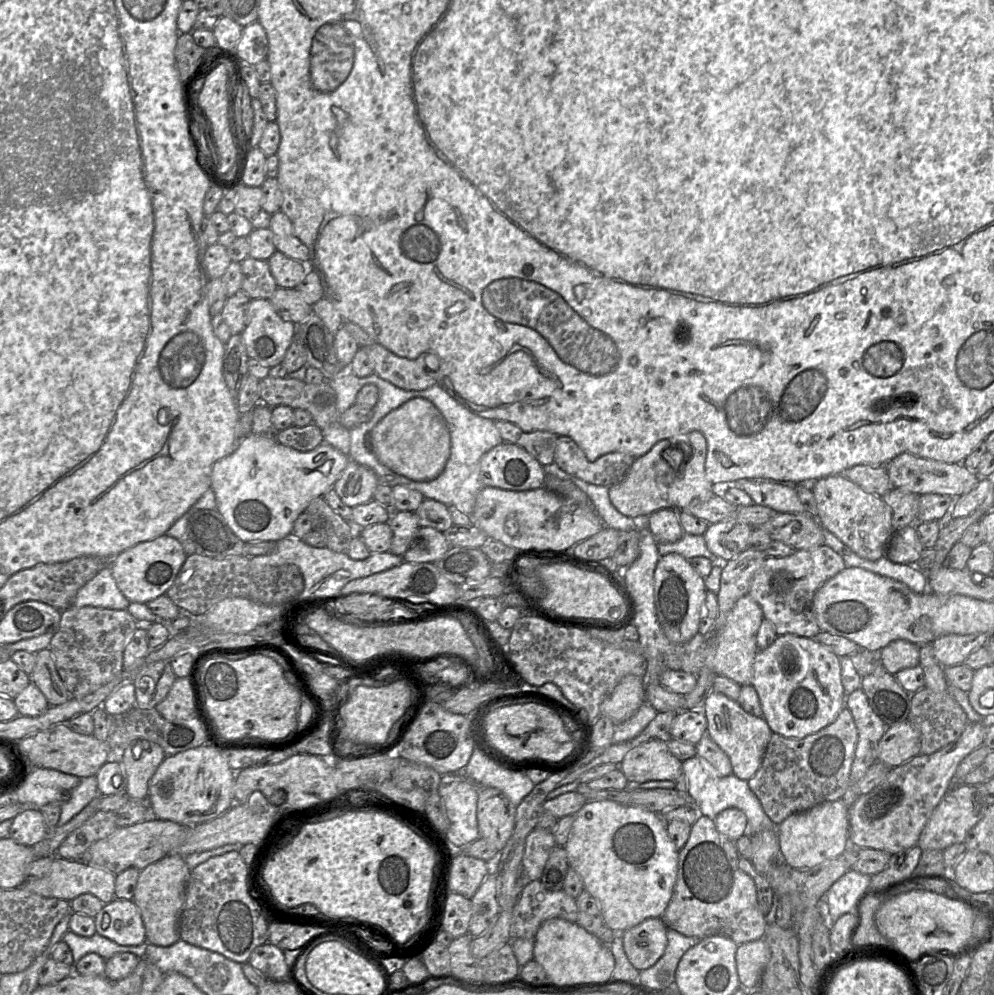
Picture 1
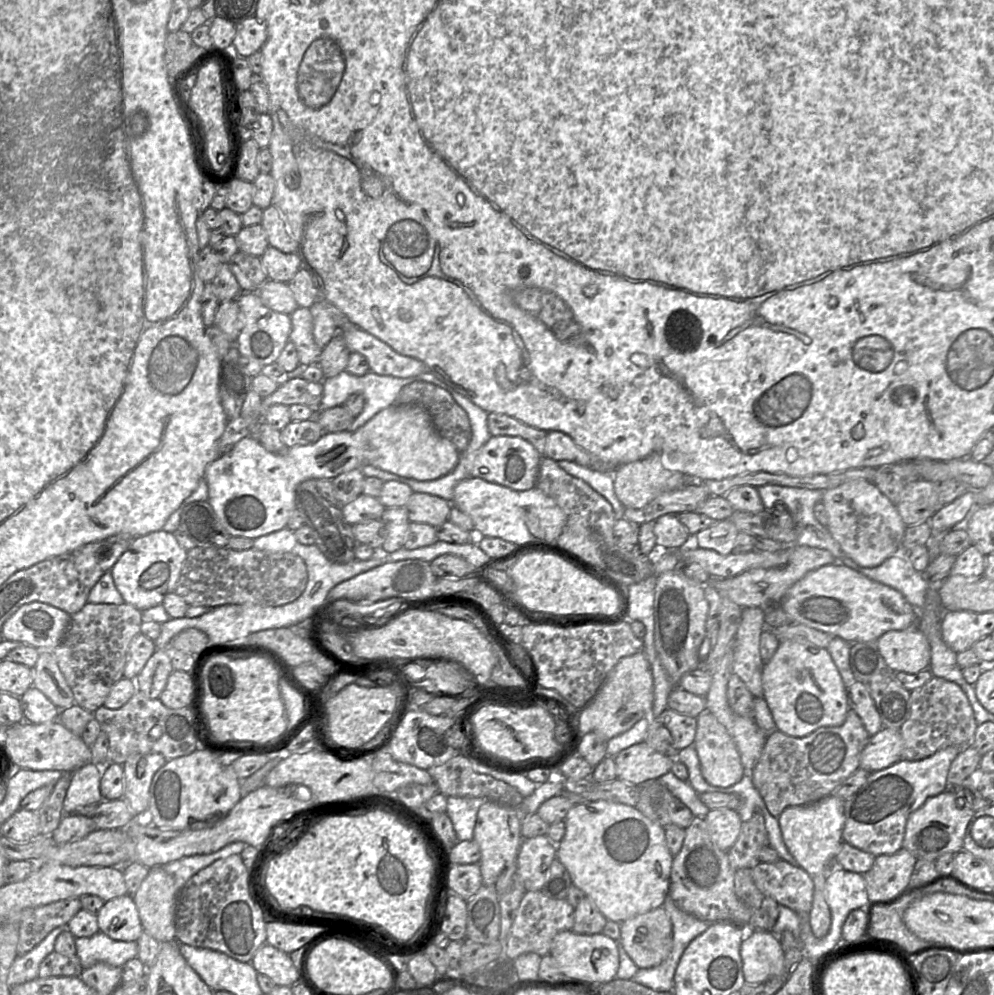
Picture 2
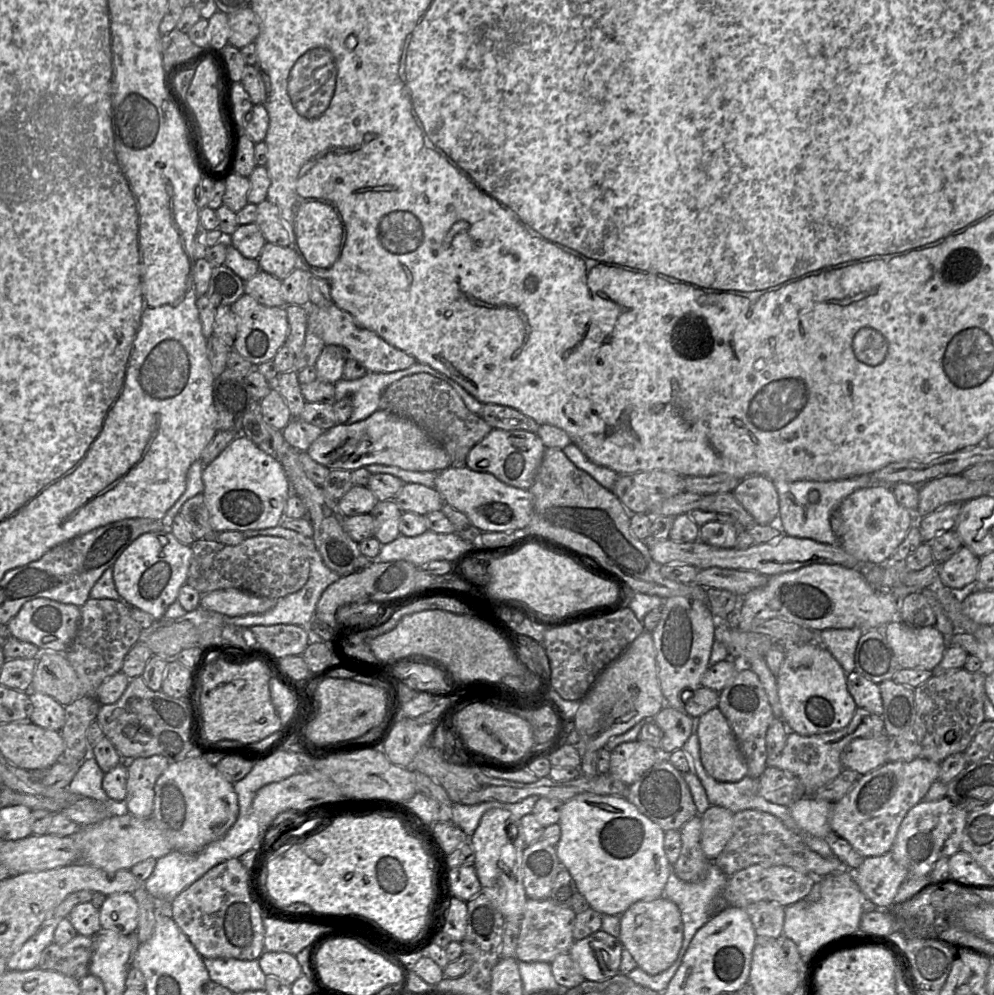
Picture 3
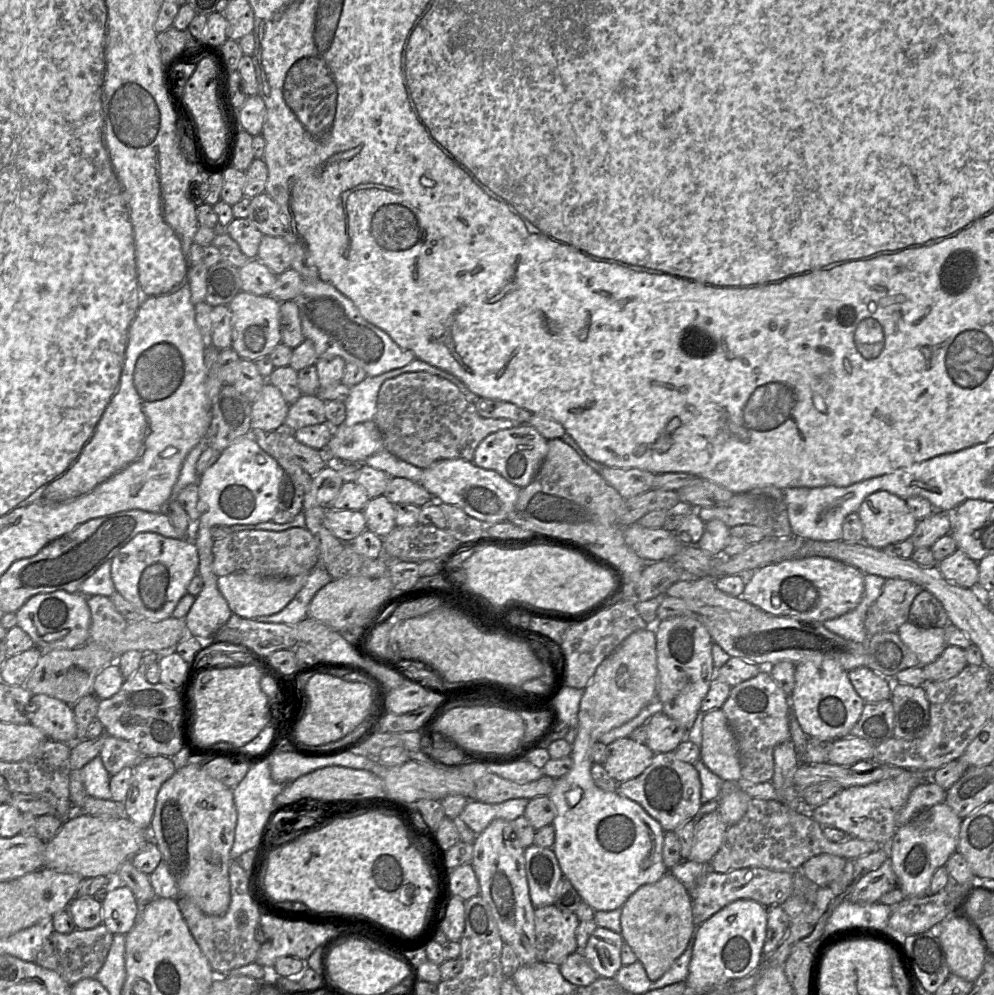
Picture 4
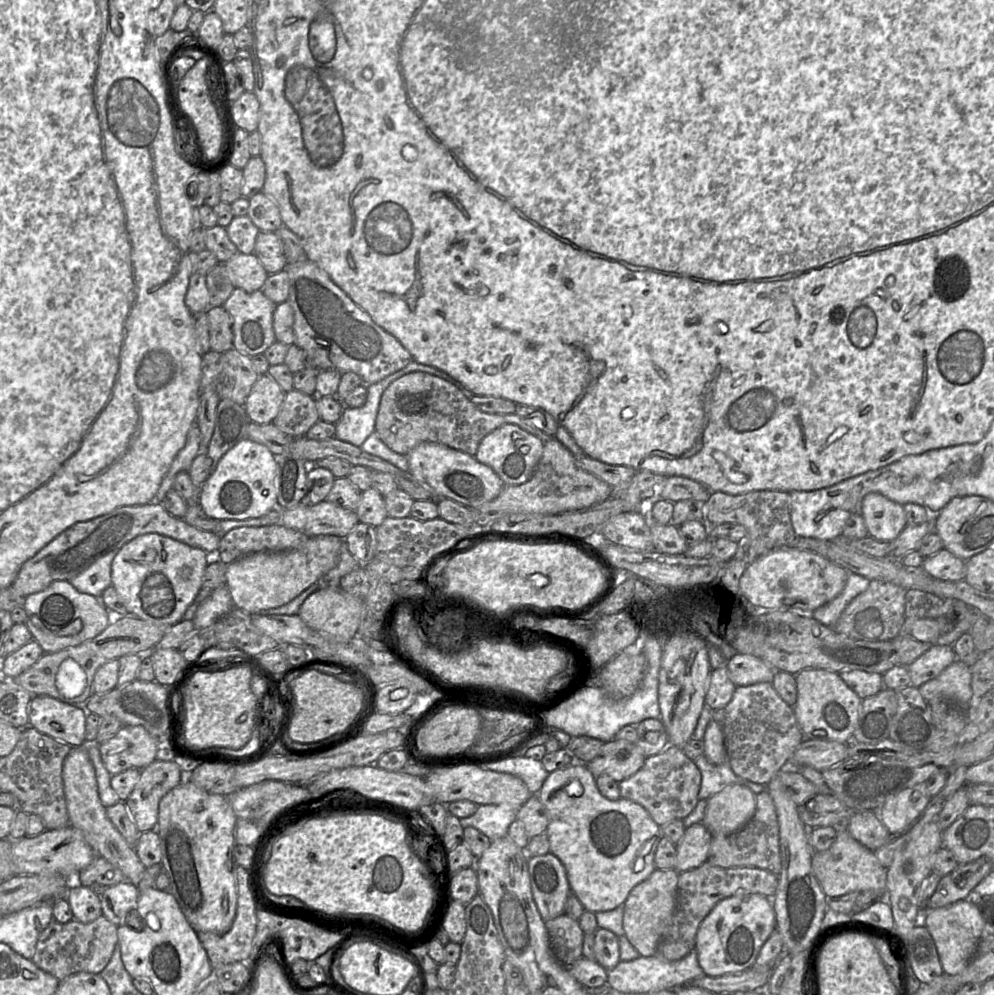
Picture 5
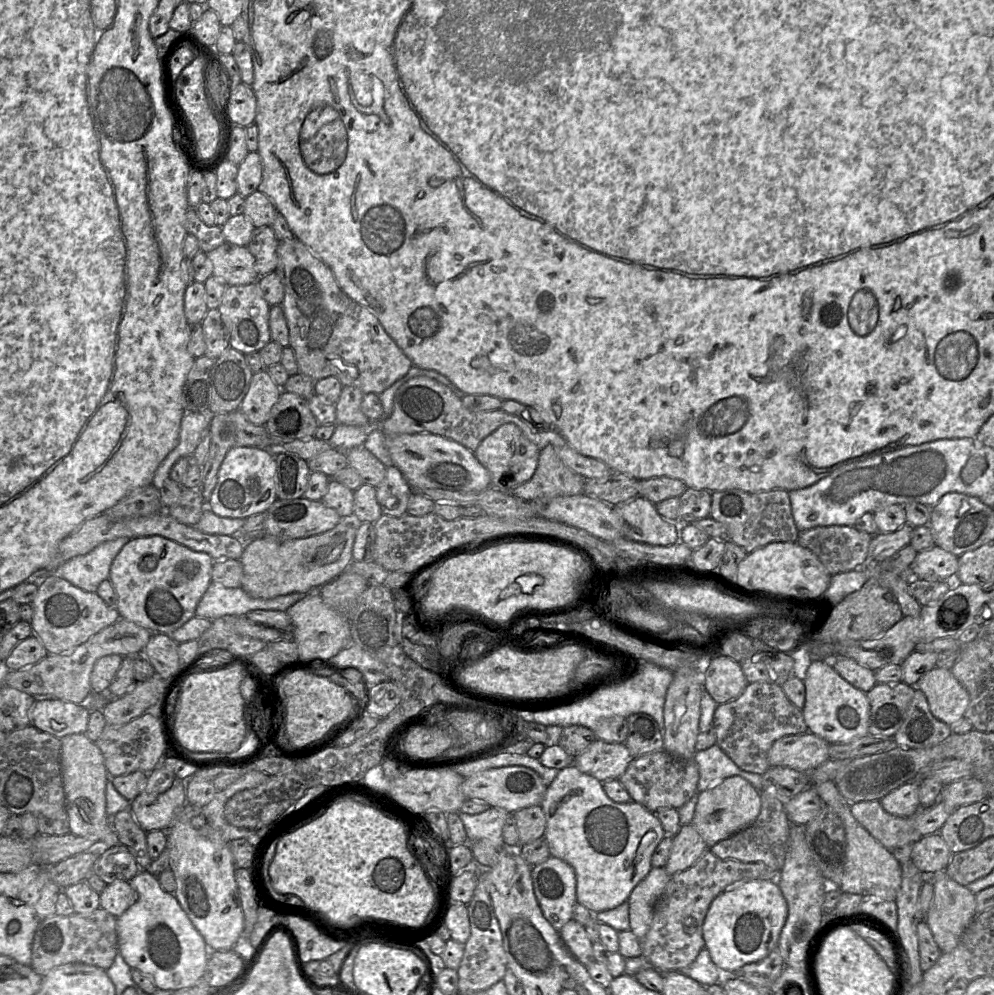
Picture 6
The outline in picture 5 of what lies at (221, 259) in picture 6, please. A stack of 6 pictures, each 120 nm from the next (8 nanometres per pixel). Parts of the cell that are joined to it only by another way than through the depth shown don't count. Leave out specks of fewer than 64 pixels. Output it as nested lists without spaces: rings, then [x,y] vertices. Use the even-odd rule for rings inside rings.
[[[237,252],[224,265],[234,287],[246,292],[261,290],[268,277],[267,271],[253,253]]]

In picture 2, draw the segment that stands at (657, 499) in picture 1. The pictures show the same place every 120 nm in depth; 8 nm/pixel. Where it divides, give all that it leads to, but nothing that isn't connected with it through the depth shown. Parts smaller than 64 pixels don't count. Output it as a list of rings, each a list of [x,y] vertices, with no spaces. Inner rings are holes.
[[[658,453],[618,466],[613,473],[614,492],[626,508],[642,508],[660,494],[681,488],[690,478],[671,471],[661,463]]]

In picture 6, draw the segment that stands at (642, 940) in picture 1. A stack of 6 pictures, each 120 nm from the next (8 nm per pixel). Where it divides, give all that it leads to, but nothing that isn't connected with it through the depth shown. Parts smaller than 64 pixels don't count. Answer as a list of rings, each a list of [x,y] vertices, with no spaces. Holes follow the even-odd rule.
[[[664,867],[651,868],[648,875],[632,890],[629,898],[630,930],[641,940],[648,932],[655,904],[664,892],[670,876]]]

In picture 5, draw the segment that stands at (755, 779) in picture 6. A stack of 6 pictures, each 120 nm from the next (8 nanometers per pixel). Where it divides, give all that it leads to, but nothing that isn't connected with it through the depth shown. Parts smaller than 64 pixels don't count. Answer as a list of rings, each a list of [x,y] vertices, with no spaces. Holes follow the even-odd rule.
[[[704,755],[694,760],[701,772],[699,799],[708,799],[720,792],[728,785],[741,784],[749,787],[757,795],[767,788],[767,785],[757,784],[736,775],[728,762],[715,765],[710,763]]]

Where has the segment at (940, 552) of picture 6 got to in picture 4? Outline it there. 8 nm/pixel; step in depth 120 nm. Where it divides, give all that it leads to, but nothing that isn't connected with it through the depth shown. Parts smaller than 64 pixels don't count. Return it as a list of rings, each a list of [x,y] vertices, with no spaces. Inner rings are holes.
[[[959,548],[950,556],[937,562],[936,567],[948,581],[963,588],[977,588],[978,562]]]

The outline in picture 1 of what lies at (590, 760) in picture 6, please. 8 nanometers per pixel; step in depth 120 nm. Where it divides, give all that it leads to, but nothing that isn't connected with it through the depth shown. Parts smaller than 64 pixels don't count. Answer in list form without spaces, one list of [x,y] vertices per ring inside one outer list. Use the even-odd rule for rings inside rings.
[[[652,739],[630,750],[620,770],[629,783],[656,780],[675,781],[682,772],[682,762],[670,753],[665,741]]]

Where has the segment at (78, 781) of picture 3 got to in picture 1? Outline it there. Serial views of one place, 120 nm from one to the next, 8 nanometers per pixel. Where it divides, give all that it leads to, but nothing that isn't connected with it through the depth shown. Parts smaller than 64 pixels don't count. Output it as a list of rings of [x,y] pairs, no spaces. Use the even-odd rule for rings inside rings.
[[[96,775],[81,778],[80,783],[71,791],[70,796],[61,804],[61,815],[57,826],[63,826],[69,822],[98,795]]]

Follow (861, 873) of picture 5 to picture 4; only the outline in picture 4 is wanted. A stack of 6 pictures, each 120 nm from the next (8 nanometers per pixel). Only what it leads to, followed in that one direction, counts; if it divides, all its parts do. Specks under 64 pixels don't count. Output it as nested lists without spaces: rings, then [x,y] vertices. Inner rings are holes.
[[[820,854],[807,860],[800,870],[809,880],[824,887],[841,875],[846,862],[847,859],[839,856]]]

